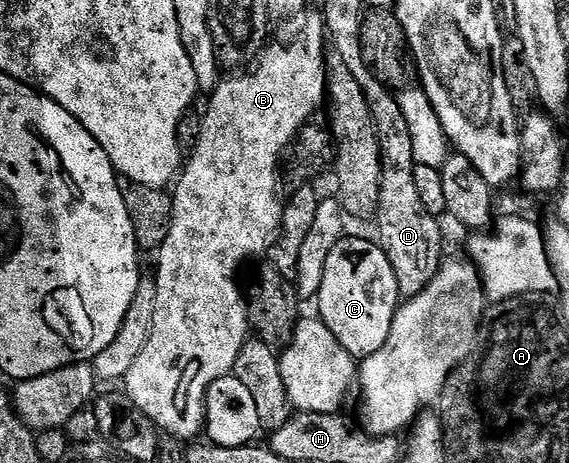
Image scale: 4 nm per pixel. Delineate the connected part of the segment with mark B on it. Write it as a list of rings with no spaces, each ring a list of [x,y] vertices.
[[[319,19],[312,20],[305,26],[300,40],[292,40],[289,44],[269,43],[254,67],[248,70],[253,72],[229,75],[232,77],[221,79],[211,93],[208,113],[200,120],[196,149],[187,157],[175,185],[176,192],[171,193],[172,221],[158,249],[160,261],[154,270],[157,302],[149,340],[122,380],[134,406],[142,410],[165,437],[195,441],[199,432],[201,435],[206,422],[204,395],[214,381],[235,369],[238,354],[249,339],[248,305],[242,288],[240,292],[236,285],[236,267],[244,256],[267,253],[269,245],[277,239],[282,198],[280,200],[276,193],[276,167],[284,147],[287,149],[293,143],[301,129],[313,119],[316,107],[325,103],[325,53],[325,29]]]

